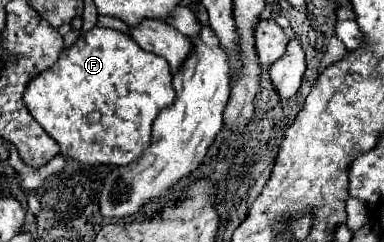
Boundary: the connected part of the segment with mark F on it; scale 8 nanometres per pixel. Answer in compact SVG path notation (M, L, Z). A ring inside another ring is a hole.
M93 27L63 51L51 69L31 79L23 101L33 119L59 143L63 155L87 165L129 165L149 147L151 127L159 111L175 101L175 91L171 89L169 63L163 57L143 51L121 31ZM91 113L99 113L99 121L89 121Z

